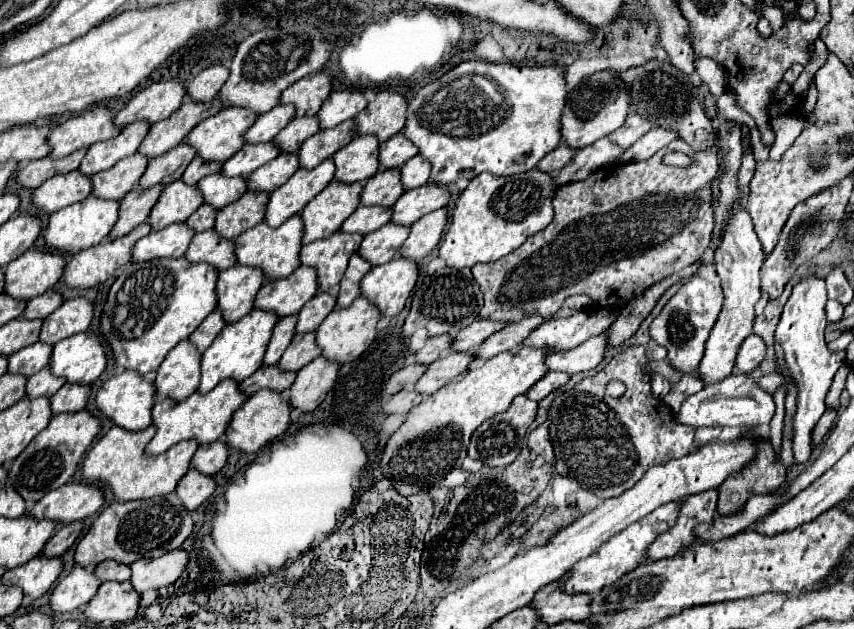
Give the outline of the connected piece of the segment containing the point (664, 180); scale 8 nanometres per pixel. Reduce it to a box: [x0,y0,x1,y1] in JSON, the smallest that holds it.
[472,140,718,322]

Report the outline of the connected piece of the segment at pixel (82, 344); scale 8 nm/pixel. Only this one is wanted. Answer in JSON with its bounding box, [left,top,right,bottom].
[50,330,106,384]

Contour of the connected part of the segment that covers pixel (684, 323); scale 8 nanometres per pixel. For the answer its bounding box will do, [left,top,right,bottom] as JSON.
[650,264,722,374]

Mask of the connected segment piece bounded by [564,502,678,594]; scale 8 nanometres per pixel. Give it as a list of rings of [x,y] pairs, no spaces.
[[[678,502],[664,504],[664,506],[656,508],[654,512],[650,512],[648,516],[644,516],[642,520],[630,524],[626,530],[612,536],[596,552],[592,552],[588,558],[576,562],[564,574],[566,576],[564,592],[566,594],[580,594],[580,592],[594,594],[594,592],[602,590],[606,584],[612,584],[614,580],[622,578],[626,572],[630,572],[630,570],[634,570],[638,566],[638,560],[644,560],[644,552],[654,542],[654,536],[658,536],[658,532],[666,532],[666,528],[672,528],[676,518],[678,518]]]

